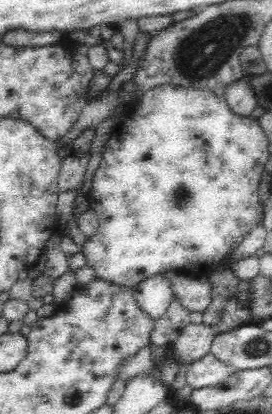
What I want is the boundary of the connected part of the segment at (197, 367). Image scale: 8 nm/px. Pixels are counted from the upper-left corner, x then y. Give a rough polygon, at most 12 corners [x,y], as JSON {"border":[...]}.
{"border":[[211,353],[187,363],[193,390],[218,385],[229,367]]}

